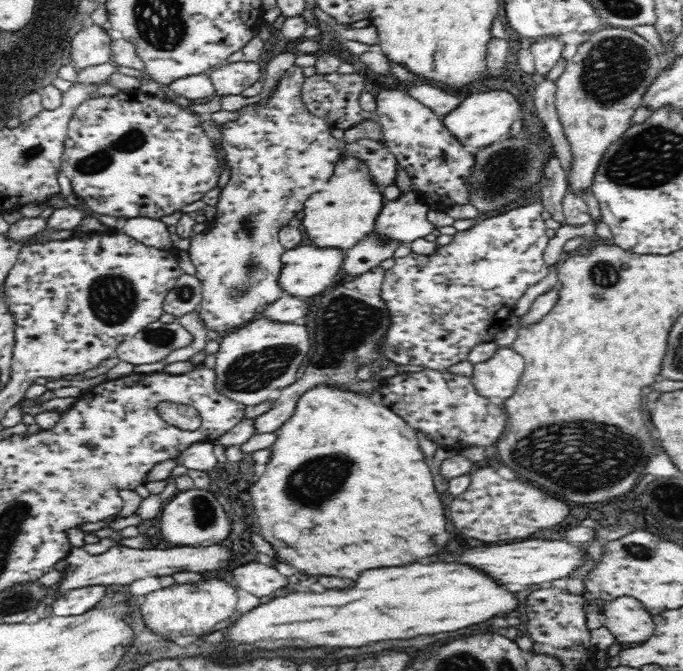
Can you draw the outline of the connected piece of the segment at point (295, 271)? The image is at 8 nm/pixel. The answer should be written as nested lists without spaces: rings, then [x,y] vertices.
[[[300,245],[283,252],[281,258],[283,266],[278,281],[286,293],[310,300],[310,296],[316,296],[316,294],[324,292],[326,288],[332,288],[334,278],[340,271],[344,259],[344,250],[338,247]]]

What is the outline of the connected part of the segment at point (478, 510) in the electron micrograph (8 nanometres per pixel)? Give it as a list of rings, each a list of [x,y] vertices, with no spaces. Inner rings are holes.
[[[498,464],[478,465],[470,473],[471,483],[467,489],[452,500],[449,507],[451,524],[470,538],[484,542],[500,540],[531,539],[532,535],[544,529],[552,529],[570,517],[570,504],[548,494],[544,488],[524,482],[518,476],[503,478],[498,473]]]

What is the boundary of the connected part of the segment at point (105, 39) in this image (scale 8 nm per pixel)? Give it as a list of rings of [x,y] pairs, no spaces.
[[[96,26],[76,34],[71,42],[71,59],[75,70],[109,62],[113,37],[114,35],[106,35],[104,29]]]

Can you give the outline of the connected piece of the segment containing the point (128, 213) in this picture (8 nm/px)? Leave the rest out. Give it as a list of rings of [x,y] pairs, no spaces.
[[[140,89],[124,91],[118,96],[112,96],[106,98],[106,96],[94,96],[86,102],[82,102],[76,112],[69,120],[67,137],[64,143],[64,154],[62,161],[62,174],[65,174],[71,182],[73,188],[73,194],[77,195],[77,198],[81,198],[83,205],[90,209],[93,213],[108,216],[115,216],[120,221],[123,219],[129,219],[134,217],[148,217],[153,219],[160,219],[162,216],[168,216],[181,210],[184,206],[192,204],[192,202],[198,202],[205,192],[208,192],[210,188],[218,184],[218,177],[220,176],[221,166],[219,159],[216,157],[215,149],[212,147],[210,141],[204,135],[202,129],[200,129],[200,120],[194,117],[194,113],[188,113],[184,111],[184,102],[178,101],[178,105],[174,103],[176,100],[157,100],[152,99]]]

